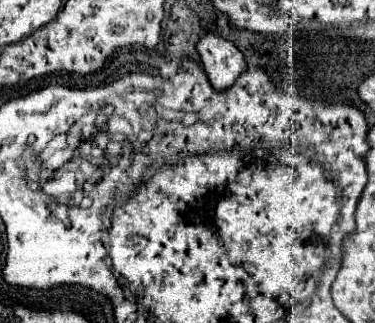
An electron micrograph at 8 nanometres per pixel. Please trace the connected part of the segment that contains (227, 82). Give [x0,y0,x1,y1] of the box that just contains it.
[196,33,246,89]

